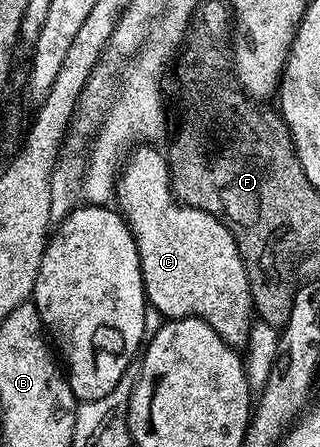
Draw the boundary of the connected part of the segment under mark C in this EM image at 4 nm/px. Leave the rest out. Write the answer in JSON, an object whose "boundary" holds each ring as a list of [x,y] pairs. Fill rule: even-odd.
{"boundary":[[[155,145],[137,146],[140,147],[125,162],[123,159],[119,167],[118,177],[114,182],[114,202],[119,213],[124,215],[124,221],[128,223],[136,241],[147,305],[155,310],[157,315],[168,320],[200,318],[210,324],[210,328],[214,328],[214,332],[218,332],[218,336],[222,336],[222,340],[229,346],[243,347],[248,339],[254,311],[246,268],[234,244],[234,236],[213,214],[193,206],[185,206],[178,201],[172,193],[172,175],[168,169],[167,157],[152,147]]]}

